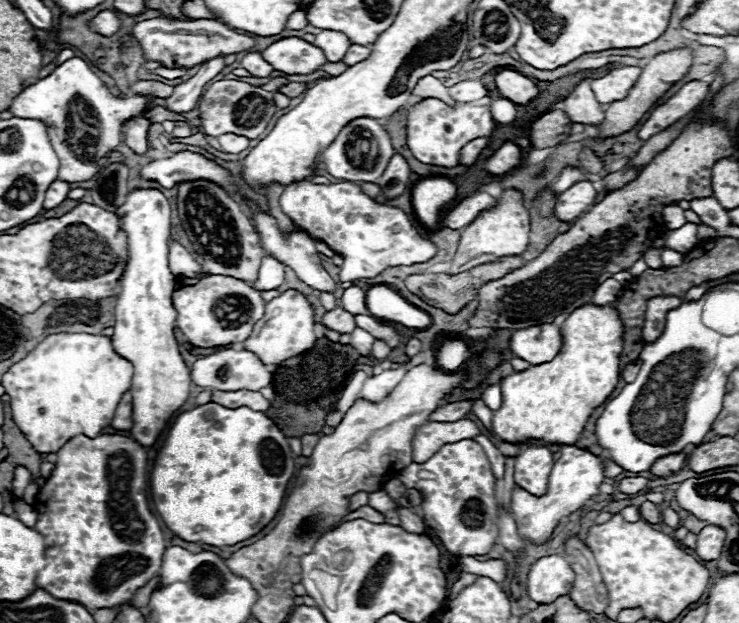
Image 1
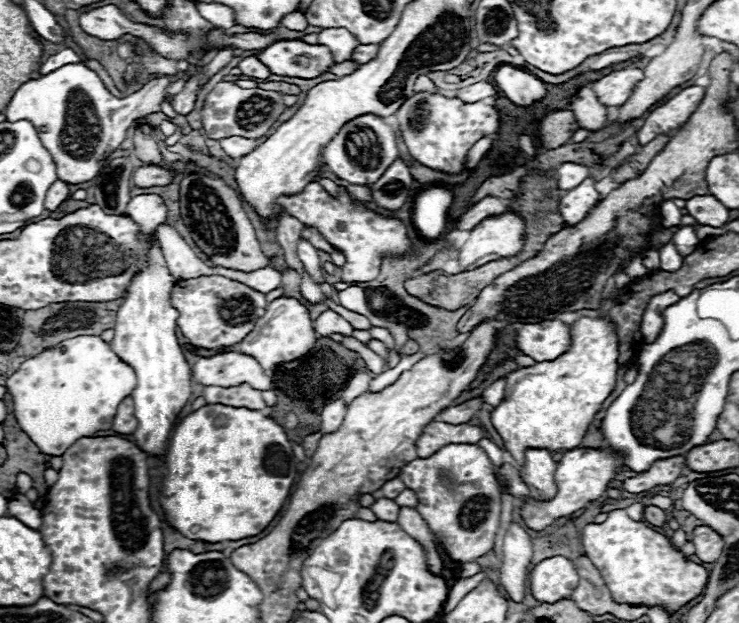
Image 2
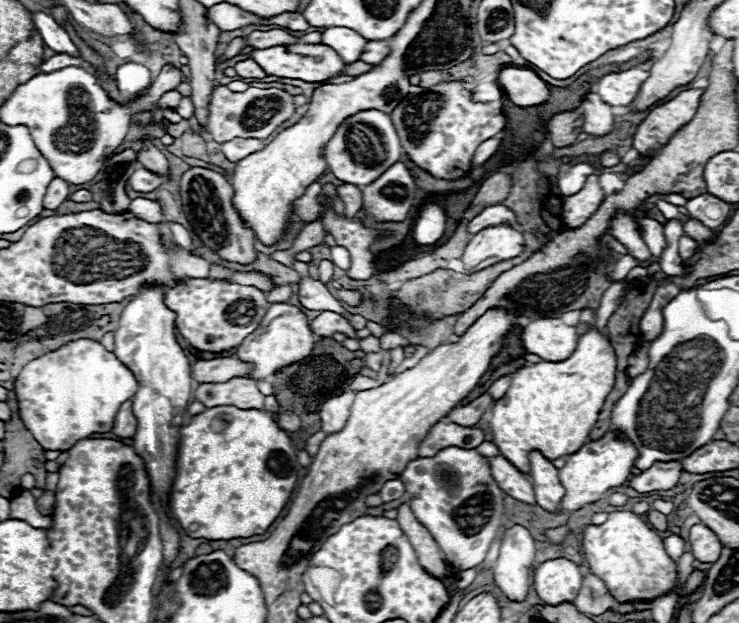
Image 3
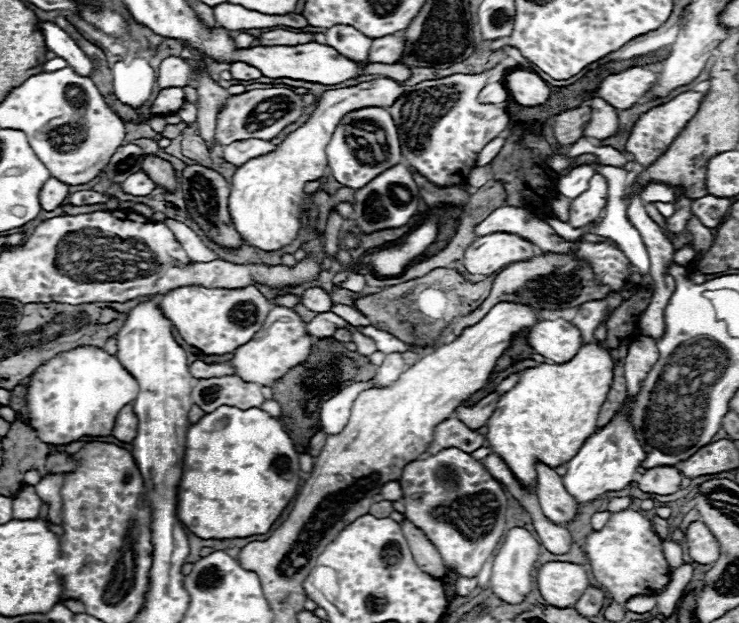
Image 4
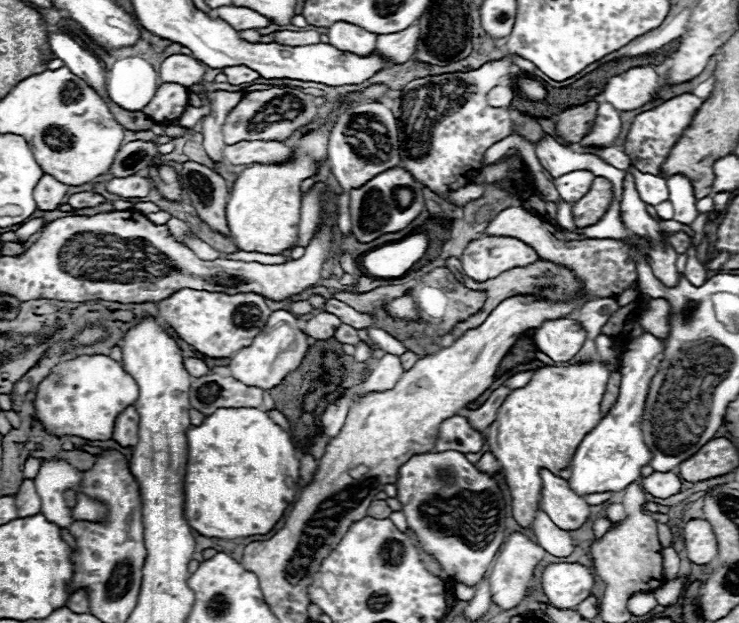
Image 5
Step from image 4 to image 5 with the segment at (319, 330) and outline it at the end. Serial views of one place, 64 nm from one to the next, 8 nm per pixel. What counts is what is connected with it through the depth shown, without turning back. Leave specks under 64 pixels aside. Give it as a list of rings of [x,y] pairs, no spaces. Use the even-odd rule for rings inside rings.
[[[318,312],[314,318],[304,322],[302,330],[306,332],[306,336],[314,340],[328,340],[334,336],[336,329],[341,324],[342,320],[338,316],[330,312]]]

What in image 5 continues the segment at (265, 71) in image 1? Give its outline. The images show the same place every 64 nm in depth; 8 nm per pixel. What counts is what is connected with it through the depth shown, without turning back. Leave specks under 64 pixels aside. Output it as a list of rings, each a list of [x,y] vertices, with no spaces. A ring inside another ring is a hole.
[[[228,66],[222,70],[228,78],[228,84],[232,86],[240,86],[240,84],[250,84],[252,80],[256,80],[260,74],[254,72],[252,68],[248,66]]]

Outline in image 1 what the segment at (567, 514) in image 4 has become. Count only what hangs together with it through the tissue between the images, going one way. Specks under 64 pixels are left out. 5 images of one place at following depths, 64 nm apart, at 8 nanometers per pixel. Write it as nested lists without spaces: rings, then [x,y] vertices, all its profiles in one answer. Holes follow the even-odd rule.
[[[546,446],[526,448],[516,456],[514,480],[526,492],[534,496],[544,496],[548,492],[548,478],[552,466],[554,466],[554,458]]]

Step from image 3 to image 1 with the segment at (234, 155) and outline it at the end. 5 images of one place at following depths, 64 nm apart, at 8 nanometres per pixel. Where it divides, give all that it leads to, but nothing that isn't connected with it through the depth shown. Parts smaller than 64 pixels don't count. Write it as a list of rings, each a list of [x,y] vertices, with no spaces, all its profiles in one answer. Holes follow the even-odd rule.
[[[222,134],[222,136],[218,136],[218,142],[220,142],[222,150],[228,152],[228,154],[240,154],[240,152],[246,150],[248,144],[250,144],[248,138],[236,136],[236,134]]]

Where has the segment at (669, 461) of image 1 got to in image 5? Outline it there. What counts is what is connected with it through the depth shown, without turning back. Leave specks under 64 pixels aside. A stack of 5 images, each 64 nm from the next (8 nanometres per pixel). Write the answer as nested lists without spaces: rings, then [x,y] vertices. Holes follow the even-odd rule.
[[[654,472],[642,478],[642,488],[654,496],[672,496],[680,492],[680,476],[674,472]]]

